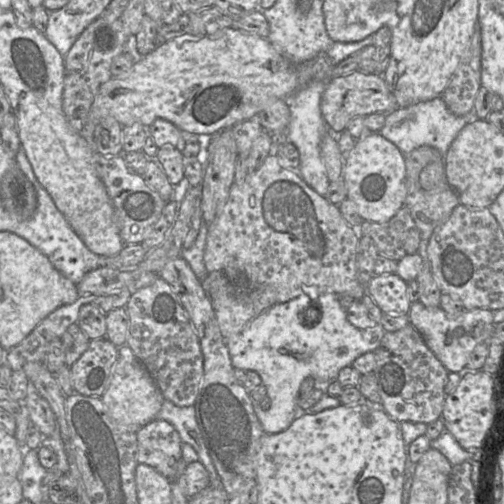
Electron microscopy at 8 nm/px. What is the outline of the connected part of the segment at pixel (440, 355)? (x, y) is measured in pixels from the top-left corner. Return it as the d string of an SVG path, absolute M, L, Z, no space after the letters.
M418 300L411 303L408 319L421 334L428 348L449 372L463 371L475 346L482 342L489 342L494 328L493 311L489 309L464 310L458 317L448 317L440 306L426 307Z

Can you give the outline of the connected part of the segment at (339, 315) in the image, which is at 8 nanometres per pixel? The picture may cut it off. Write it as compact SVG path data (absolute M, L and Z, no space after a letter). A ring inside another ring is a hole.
M305 293L270 307L248 322L239 334L226 340L232 366L244 371L256 371L266 387L271 407L263 411L259 403L254 404L255 413L266 434L286 430L300 414L297 398L305 378L313 377L320 385L326 385L336 380L342 368L351 366L356 358L374 352L380 345L386 332L382 324L358 329L347 320L346 310L339 304L335 293ZM310 307L316 307L320 311L319 319L307 325L303 314Z

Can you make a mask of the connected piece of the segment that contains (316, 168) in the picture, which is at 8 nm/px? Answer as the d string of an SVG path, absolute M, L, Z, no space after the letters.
M315 80L287 99L287 105L290 110L290 123L287 128L288 142L297 148L300 156L300 165L297 172L321 196L326 195L330 183L320 153L320 143L323 136L331 132L322 117L320 108L321 97L325 87L326 81Z

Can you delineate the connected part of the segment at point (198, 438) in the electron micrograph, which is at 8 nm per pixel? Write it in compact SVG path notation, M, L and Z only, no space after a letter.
M164 399L155 419L164 420L172 424L180 435L182 442L190 444L195 449L199 457L198 461L207 465L215 482L222 483L198 426L194 405L180 407Z

